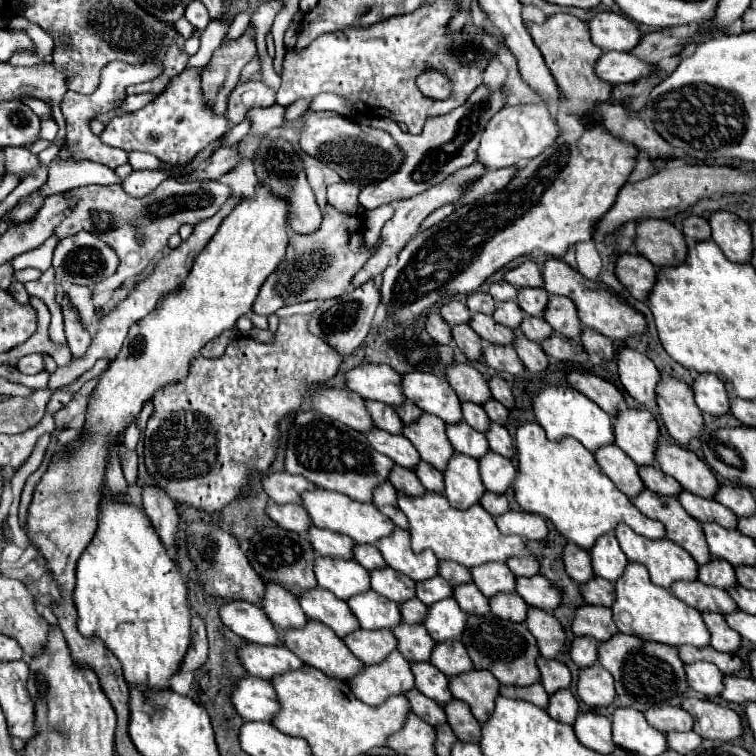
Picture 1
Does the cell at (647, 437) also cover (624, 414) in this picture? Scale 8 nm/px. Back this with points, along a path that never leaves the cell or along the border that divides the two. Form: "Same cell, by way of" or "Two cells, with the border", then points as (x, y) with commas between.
Same cell, by way of (638, 427)

